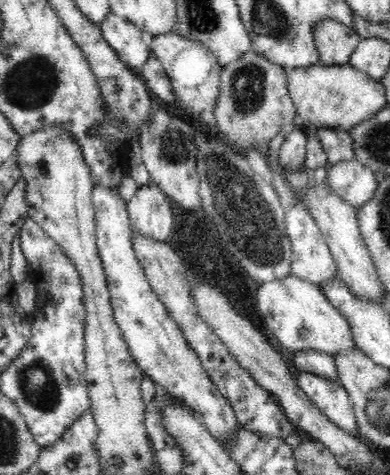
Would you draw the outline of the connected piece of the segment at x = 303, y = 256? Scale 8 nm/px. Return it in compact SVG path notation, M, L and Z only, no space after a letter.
M293 205L290 210L287 210L284 218L287 236L292 244L291 273L301 280L320 287L329 283L329 280L333 280L335 276L338 276L337 265L330 248L325 242L325 236L321 233L308 210L302 206Z

